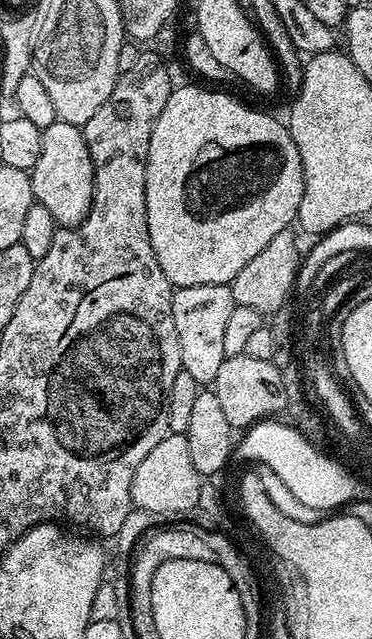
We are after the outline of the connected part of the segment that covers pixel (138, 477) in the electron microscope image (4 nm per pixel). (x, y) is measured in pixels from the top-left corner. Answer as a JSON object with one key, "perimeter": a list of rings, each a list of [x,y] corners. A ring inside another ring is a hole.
{"perimeter":[[[168,433],[133,474],[131,488],[131,504],[146,511],[161,511],[165,515],[171,513],[187,513],[196,508],[201,478],[197,467],[193,467],[193,459],[189,456],[189,439],[186,433]]]}

